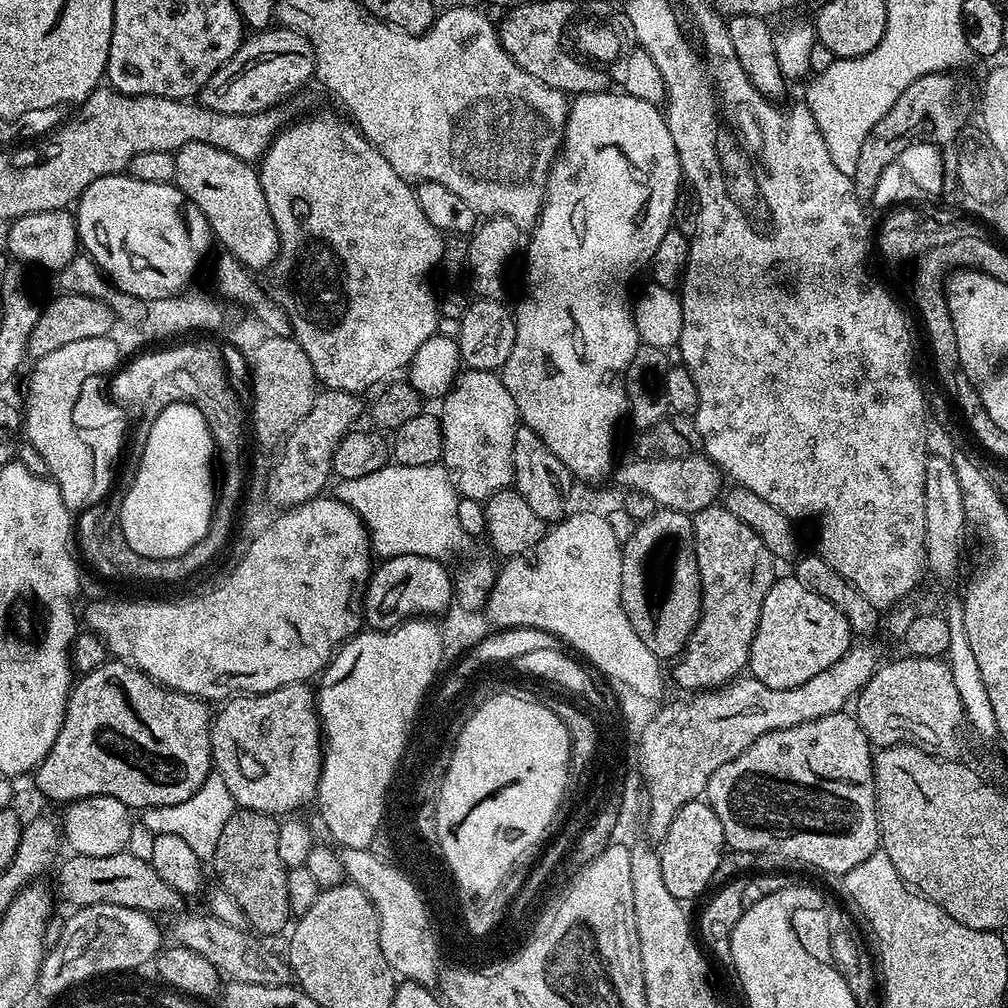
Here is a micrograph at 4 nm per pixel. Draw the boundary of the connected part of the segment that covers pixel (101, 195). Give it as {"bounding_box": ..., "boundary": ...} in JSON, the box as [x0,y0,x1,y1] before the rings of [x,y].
{"bounding_box":[74,174,214,302],"boundary":[[[127,174],[103,176],[86,186],[74,205],[74,215],[83,251],[91,256],[92,261],[100,267],[101,273],[115,287],[121,292],[137,296],[141,302],[167,301],[183,293],[187,289],[184,287],[191,282],[192,275],[199,270],[208,247],[214,244],[212,230],[202,210],[198,210],[196,203],[180,191],[175,183],[142,182]]]}

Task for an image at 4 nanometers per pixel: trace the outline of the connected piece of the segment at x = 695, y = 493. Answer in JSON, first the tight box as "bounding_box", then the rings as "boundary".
{"bounding_box":[614,454,721,514],"boundary":[[[693,454],[673,460],[650,460],[632,458],[629,464],[615,469],[614,477],[624,488],[633,488],[633,493],[652,500],[660,508],[672,508],[676,512],[695,514],[704,508],[713,507],[721,499],[721,469],[717,468],[707,456]]]}

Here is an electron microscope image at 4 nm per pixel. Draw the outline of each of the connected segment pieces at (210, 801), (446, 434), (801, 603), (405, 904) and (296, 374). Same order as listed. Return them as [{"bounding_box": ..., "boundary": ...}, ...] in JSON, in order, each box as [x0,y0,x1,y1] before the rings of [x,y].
[{"bounding_box":[142,774,237,862],"boundary":[[[213,774],[206,778],[206,782],[197,792],[186,798],[186,802],[178,802],[174,806],[143,809],[142,823],[153,834],[159,836],[178,834],[178,838],[183,838],[202,862],[208,862],[211,861],[214,850],[218,850],[218,837],[222,835],[226,822],[230,822],[237,807],[230,790],[226,790],[226,782],[222,782],[220,776]]]},{"bounding_box":[438,370,518,502],"boundary":[[[492,370],[465,371],[449,388],[441,404],[444,405],[438,409],[438,415],[444,439],[442,464],[448,469],[457,493],[465,501],[484,502],[495,492],[505,491],[513,483],[518,413],[503,379]]]},{"bounding_box":[748,575,854,690],"boundary":[[[795,575],[773,580],[766,598],[762,602],[762,610],[758,618],[758,630],[752,640],[748,655],[748,668],[751,675],[761,680],[766,686],[786,690],[790,686],[802,686],[802,682],[810,682],[814,674],[822,674],[842,654],[846,654],[854,643],[854,633],[848,625],[848,620],[826,598],[822,598],[814,590],[810,590],[802,582],[798,582]]]},{"bounding_box":[338,847,435,985],"boundary":[[[341,847],[338,853],[344,864],[345,877],[357,884],[376,907],[382,954],[386,954],[386,962],[392,964],[397,977],[430,985],[435,971],[435,949],[432,931],[428,932],[428,920],[425,920],[424,908],[427,905],[421,903],[421,896],[404,876],[380,864],[381,858],[374,857],[367,848]]]},{"bounding_box":[250,335,318,449],"boundary":[[[265,335],[262,346],[250,353],[252,360],[252,408],[250,404],[250,424],[256,427],[256,436],[266,447],[275,449],[290,435],[294,426],[310,414],[318,395],[317,378],[306,350],[291,335]]]}]

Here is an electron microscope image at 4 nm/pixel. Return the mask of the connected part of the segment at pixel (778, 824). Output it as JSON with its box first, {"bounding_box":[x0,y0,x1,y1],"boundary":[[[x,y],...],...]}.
{"bounding_box":[706,711,881,878],"boundary":[[[847,711],[826,714],[822,718],[814,718],[810,722],[802,722],[798,726],[790,726],[782,730],[774,730],[762,734],[738,758],[726,762],[726,766],[718,766],[714,774],[710,774],[710,782],[706,793],[706,803],[718,814],[718,822],[722,822],[724,842],[729,849],[736,852],[760,852],[765,848],[768,852],[777,852],[780,856],[789,856],[792,860],[801,860],[820,872],[833,872],[836,878],[843,877],[845,872],[854,870],[858,862],[866,862],[870,854],[874,854],[881,847],[880,827],[876,813],[876,779],[872,773],[874,767],[874,748],[855,715]]]}

